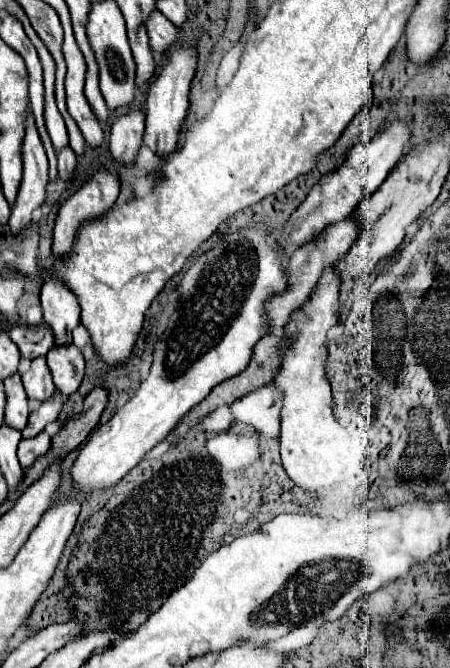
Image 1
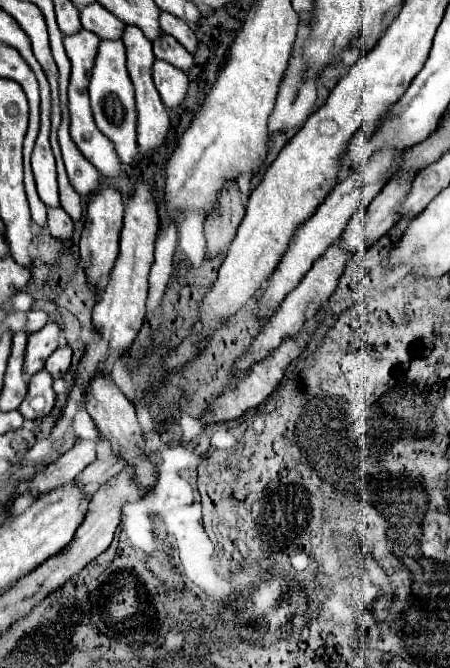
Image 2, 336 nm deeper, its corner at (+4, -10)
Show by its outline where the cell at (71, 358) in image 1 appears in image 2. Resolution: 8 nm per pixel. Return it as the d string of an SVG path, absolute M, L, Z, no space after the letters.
M63 346L63 348L57 348L45 362L45 368L49 370L49 374L53 378L63 378L69 368L71 368L71 348L69 346Z

